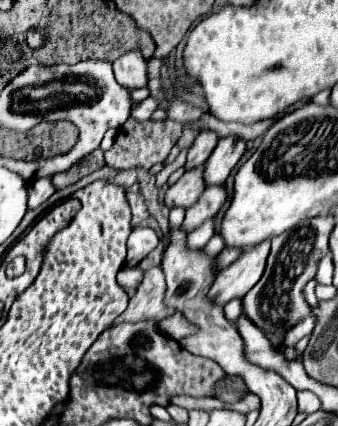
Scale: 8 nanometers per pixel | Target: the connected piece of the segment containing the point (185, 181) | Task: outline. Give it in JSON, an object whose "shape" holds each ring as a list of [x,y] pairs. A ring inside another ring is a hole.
{"shape":[[[199,164],[191,170],[187,170],[173,186],[169,186],[169,190],[165,194],[165,204],[169,208],[193,206],[199,200],[199,196],[203,194],[203,190],[207,188],[205,180],[203,180],[203,172],[205,172],[205,164]]]}

